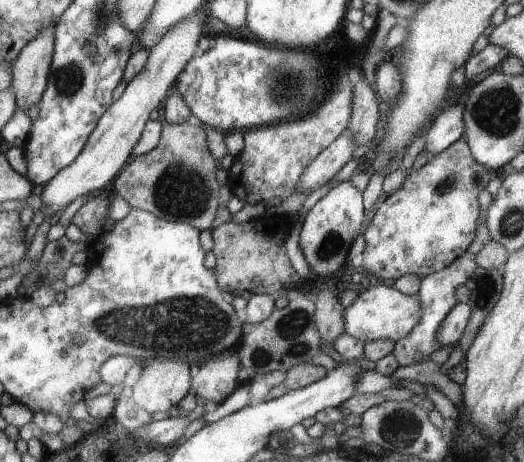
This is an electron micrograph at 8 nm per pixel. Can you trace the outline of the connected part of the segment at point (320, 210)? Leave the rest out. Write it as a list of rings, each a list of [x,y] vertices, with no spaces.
[[[349,180],[334,186],[317,204],[310,209],[303,222],[299,246],[311,271],[321,276],[331,276],[341,270],[347,261],[352,242],[361,234],[363,224],[363,200],[361,193]]]

